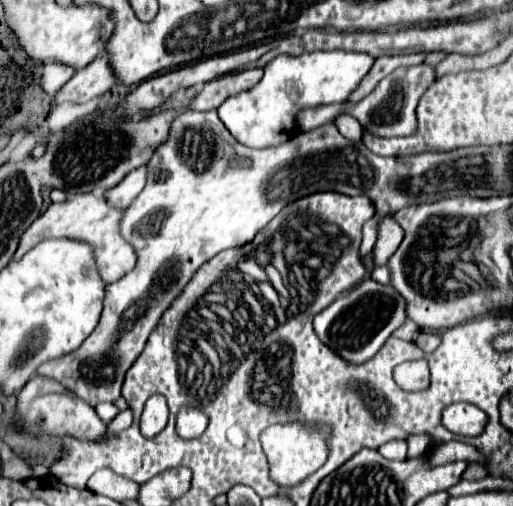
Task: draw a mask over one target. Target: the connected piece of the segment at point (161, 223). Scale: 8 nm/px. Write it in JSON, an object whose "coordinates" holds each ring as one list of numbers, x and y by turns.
{"coordinates":[[189,109,189,111,183,111,181,115,177,115,177,117,173,119,167,141,161,143,161,145,153,151,153,155,151,155,151,159,149,159,149,163,147,163,145,167,147,167,147,183,145,183,143,191,133,199,133,203,123,211,123,217,121,217,121,221,119,221,119,233,121,233,121,237,123,237,125,241,129,241,129,243,133,245,133,249,135,249,135,255,137,255,137,265,135,265,135,269,131,269,131,271,125,273,119,281,115,281,115,283,111,283,111,285,105,287,105,301,103,301,103,313,101,313,99,325,97,325,95,331,81,343,81,347,79,347,77,351,65,355,65,357,61,357,61,359,53,359,53,361,43,363,43,365,37,369,39,375,49,377,49,379,61,383,63,387,67,387,69,391,73,391,79,399,83,399,83,401,89,403,91,407,95,407,95,405,99,405,99,403,103,403,103,401,115,403,115,401,121,397,121,385,123,385,123,377,125,377,127,369,133,365,133,361,137,359,137,355,143,351,143,347,145,347,145,343,147,343,147,337,149,337,149,333,153,331,153,327,157,325,161,313,163,313,163,311,173,303,173,299,183,291,183,287,189,283,189,279,193,277,193,273,195,273,205,261,209,261,211,257,215,257,219,251,223,251,223,249,233,249,233,247,241,247,241,245,249,243,249,241,255,237,255,233,257,233,261,227,265,227,265,223,269,223,269,219,273,219,273,217,275,217,287,203,291,203,293,199,299,199,299,197,303,197,303,195,311,195,311,193,317,193,317,191,337,191,337,193,343,193,343,195,367,195,367,197,373,201,373,205,375,205,375,209,377,210,375,215,363,225,361,247,359,247,359,249,361,249,361,251,359,251,359,253,361,253,361,259,363,259,363,263,367,268,365,276,367,278,374,266,373,261,371,261,372,255,369,251,373,249,375,231,377,231,377,225,379,221,381,221,381,217,393,215,393,211,399,211,399,209,409,207,409,205,413,205,413,203,429,203,429,201,433,203,433,201,439,201,439,199,445,199,445,197,459,197,459,195,469,195,469,197,493,197,493,191,495,191,495,183,489,183,489,181,487,181,487,169,493,169,493,167,489,167,489,155,477,155,477,151,455,149,455,151,449,151,449,153,421,153,421,155,413,155,413,159,411,159,411,157,409,157,409,159,401,159,401,157,379,157,379,155,375,155,375,153,369,153,369,149,367,149,363,143,351,143,351,141,347,141,345,147,325,147,325,127,323,127,323,125,317,127,317,129,311,129,311,131,297,133,295,137,291,137,289,141,285,141,285,143,281,143,281,145,277,145,277,147,269,147,269,149,249,149,249,147,241,145,241,143,225,129,225,125,219,121,219,117,217,117,215,111,203,113,203,111,191,111,191,109]]}

